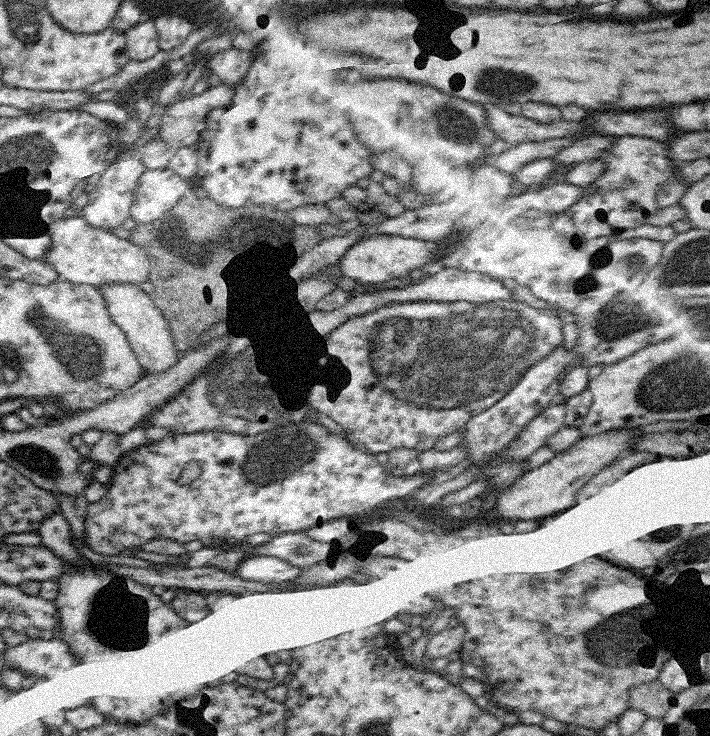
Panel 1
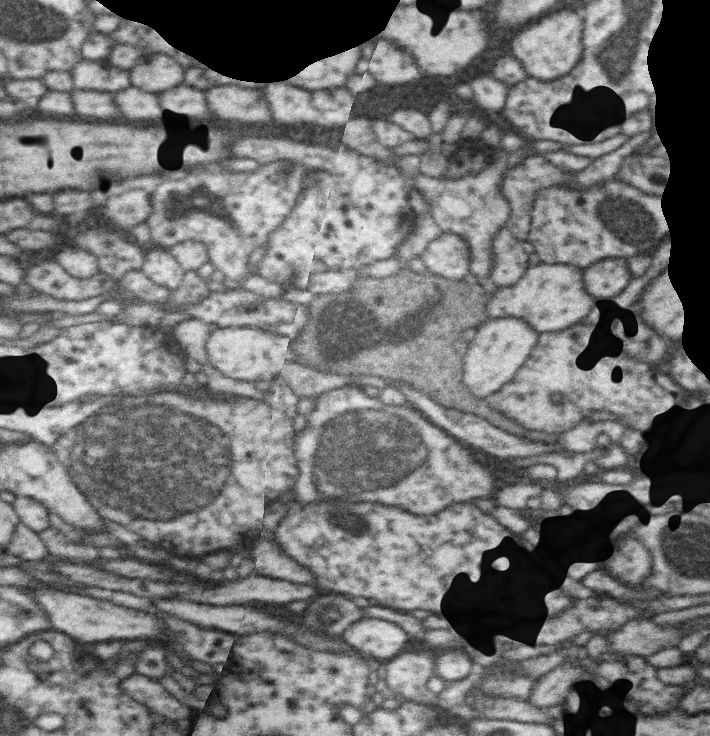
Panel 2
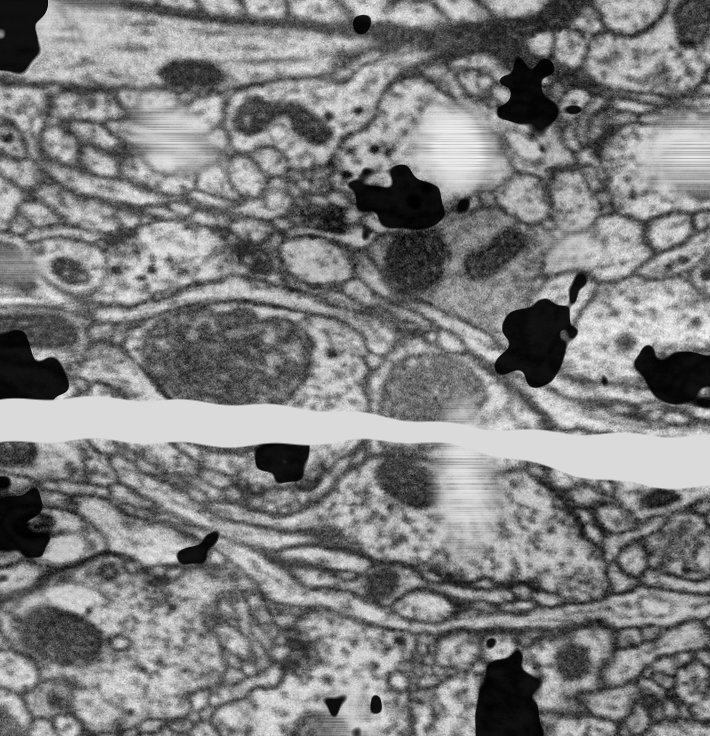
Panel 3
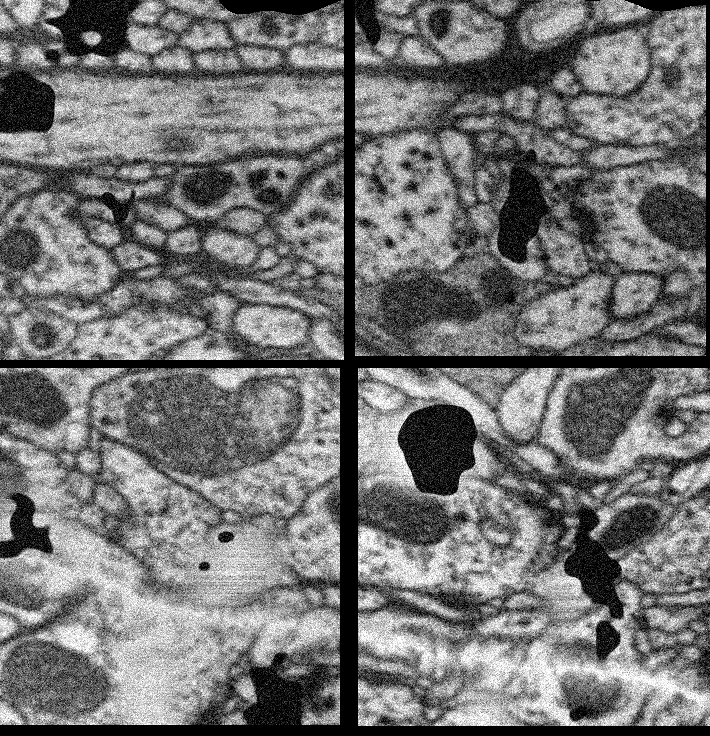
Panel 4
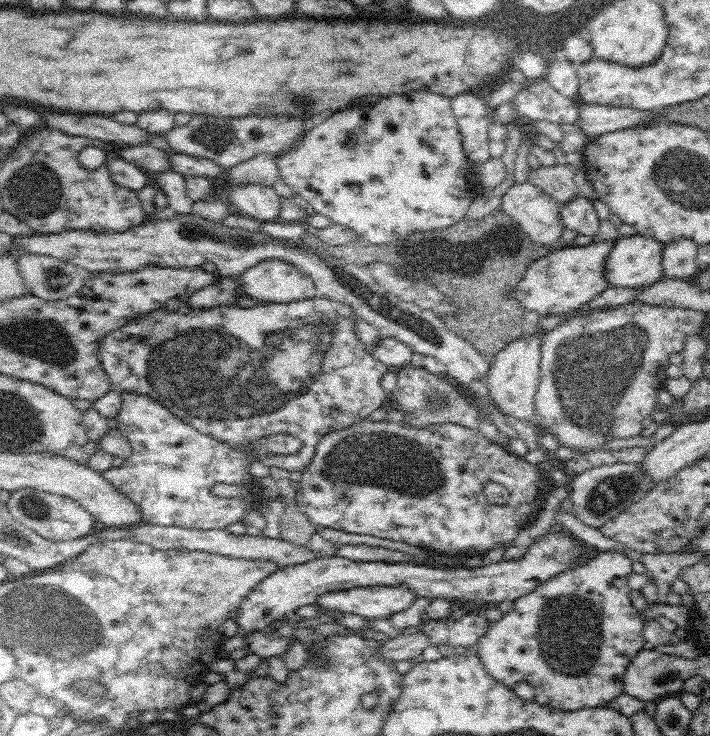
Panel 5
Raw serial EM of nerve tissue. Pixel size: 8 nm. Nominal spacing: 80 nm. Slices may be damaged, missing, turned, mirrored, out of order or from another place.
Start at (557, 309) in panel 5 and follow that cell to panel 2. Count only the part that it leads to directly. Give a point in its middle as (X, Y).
(552, 298)

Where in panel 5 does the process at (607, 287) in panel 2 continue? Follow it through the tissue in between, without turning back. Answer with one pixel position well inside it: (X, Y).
(636, 261)

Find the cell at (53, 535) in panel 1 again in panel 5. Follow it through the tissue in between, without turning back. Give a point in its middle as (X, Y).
(574, 637)

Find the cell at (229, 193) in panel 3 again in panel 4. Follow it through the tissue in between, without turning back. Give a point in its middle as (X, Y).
(188, 242)

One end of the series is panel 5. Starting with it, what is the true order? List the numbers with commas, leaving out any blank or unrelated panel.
5, 4, 1, 3, 2

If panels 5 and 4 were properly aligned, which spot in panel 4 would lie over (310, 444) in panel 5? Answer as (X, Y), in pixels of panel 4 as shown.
(294, 491)

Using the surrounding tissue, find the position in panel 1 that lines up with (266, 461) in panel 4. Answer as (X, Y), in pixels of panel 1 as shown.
(399, 397)

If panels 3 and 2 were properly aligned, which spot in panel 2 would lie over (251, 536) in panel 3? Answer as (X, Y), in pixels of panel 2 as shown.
(182, 600)

